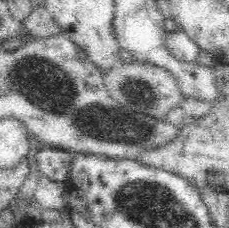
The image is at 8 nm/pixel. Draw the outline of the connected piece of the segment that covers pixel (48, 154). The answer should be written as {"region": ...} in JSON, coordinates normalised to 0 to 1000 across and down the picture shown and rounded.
{"region":[[[183,636],[157,675],[166,741],[197,776],[240,803],[284,803],[310,776],[310,741],[328,715],[319,667]]]}

